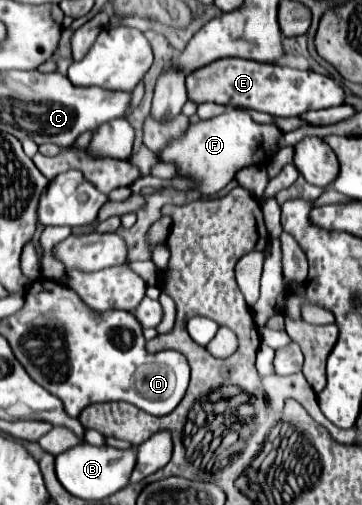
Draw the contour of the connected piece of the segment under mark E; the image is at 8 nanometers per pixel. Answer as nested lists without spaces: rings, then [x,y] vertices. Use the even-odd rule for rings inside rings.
[[[227,57],[187,75],[187,95],[195,103],[219,103],[247,107],[273,117],[299,117],[307,111],[329,109],[345,103],[345,91],[335,79],[313,71],[299,71],[277,63],[259,63],[239,57]]]

